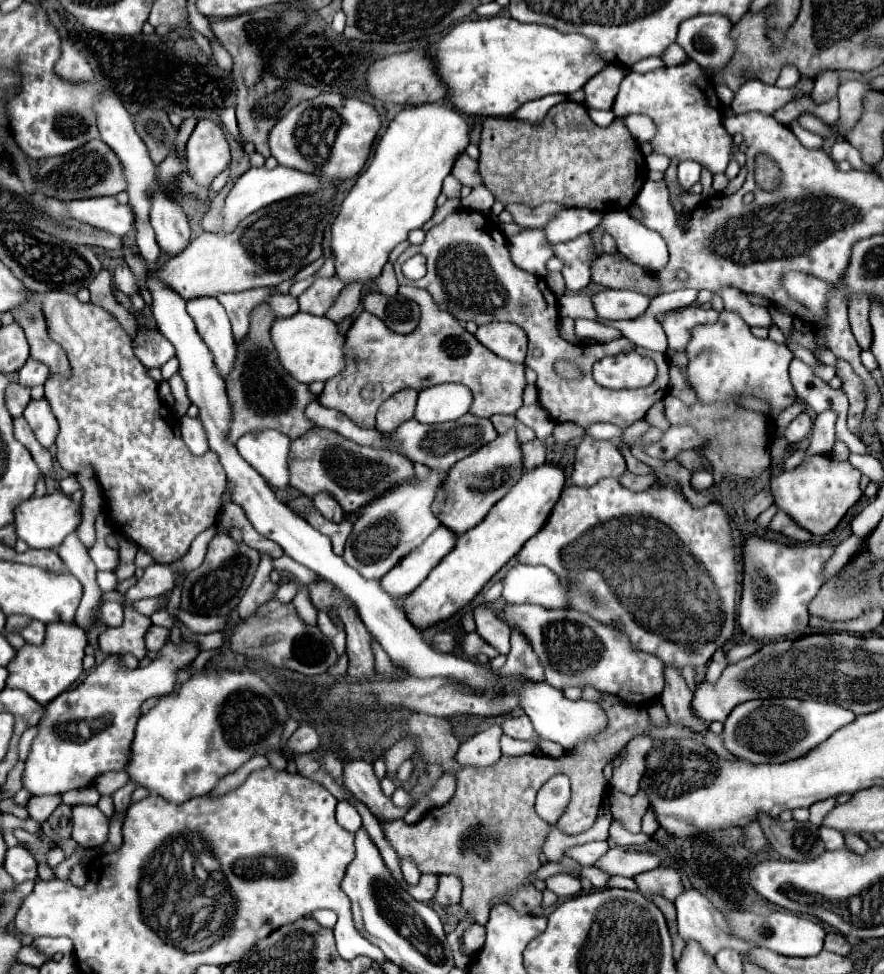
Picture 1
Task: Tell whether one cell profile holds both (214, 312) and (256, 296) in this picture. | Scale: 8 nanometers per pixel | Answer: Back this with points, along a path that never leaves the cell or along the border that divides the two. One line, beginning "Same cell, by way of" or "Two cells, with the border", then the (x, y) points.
Two cells, with the border (216, 297), (228, 314), (231, 330), (235, 342), (237, 342)

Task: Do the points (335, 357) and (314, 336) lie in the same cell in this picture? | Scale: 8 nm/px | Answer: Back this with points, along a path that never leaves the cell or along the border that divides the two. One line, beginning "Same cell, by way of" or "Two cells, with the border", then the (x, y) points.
Same cell, by way of (321, 347)

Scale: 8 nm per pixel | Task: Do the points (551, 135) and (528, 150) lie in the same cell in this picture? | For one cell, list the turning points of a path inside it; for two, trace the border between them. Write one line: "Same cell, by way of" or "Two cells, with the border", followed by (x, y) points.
Same cell, by way of (536, 135)

